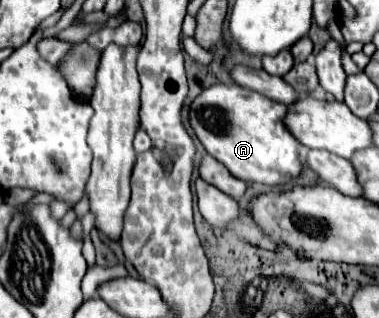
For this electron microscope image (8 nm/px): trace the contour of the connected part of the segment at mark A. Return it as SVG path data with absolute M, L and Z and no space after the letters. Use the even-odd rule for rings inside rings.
M214 84L194 98L188 110L190 126L204 150L220 160L236 178L268 186L290 184L300 174L300 144L282 124L286 106L238 84Z

